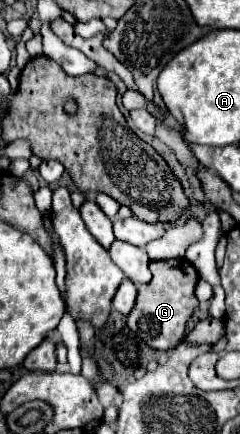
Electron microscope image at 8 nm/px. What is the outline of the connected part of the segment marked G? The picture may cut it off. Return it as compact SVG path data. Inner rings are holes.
M173 258L173 260L159 260L159 262L151 262L151 272L153 272L153 280L149 284L139 286L139 294L137 294L137 304L131 310L131 314L127 316L127 326L151 348L155 350L163 350L169 352L177 346L177 342L181 342L181 338L185 336L185 328L187 322L193 314L193 310L197 308L197 298L195 298L195 286L199 280L197 270L193 268L193 264L185 258Z

